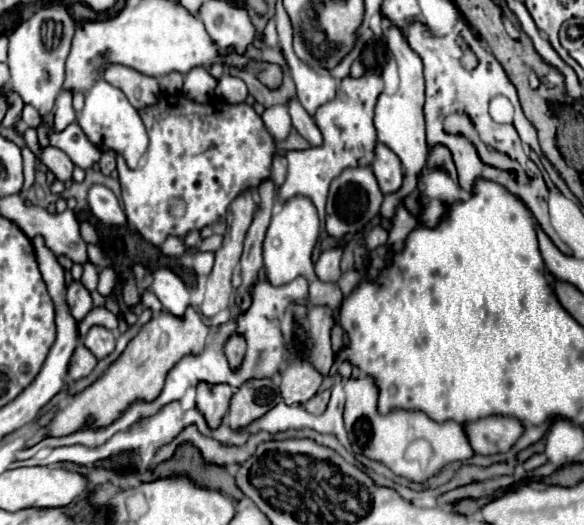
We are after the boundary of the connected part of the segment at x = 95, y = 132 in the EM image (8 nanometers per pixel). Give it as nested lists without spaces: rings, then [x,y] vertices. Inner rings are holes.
[[[98,80],[90,88],[90,92],[86,92],[86,104],[78,114],[78,124],[94,146],[98,146],[100,150],[112,150],[116,154],[122,154],[128,168],[136,168],[148,148],[148,134],[138,110],[128,102],[126,94],[120,88],[104,80]]]

